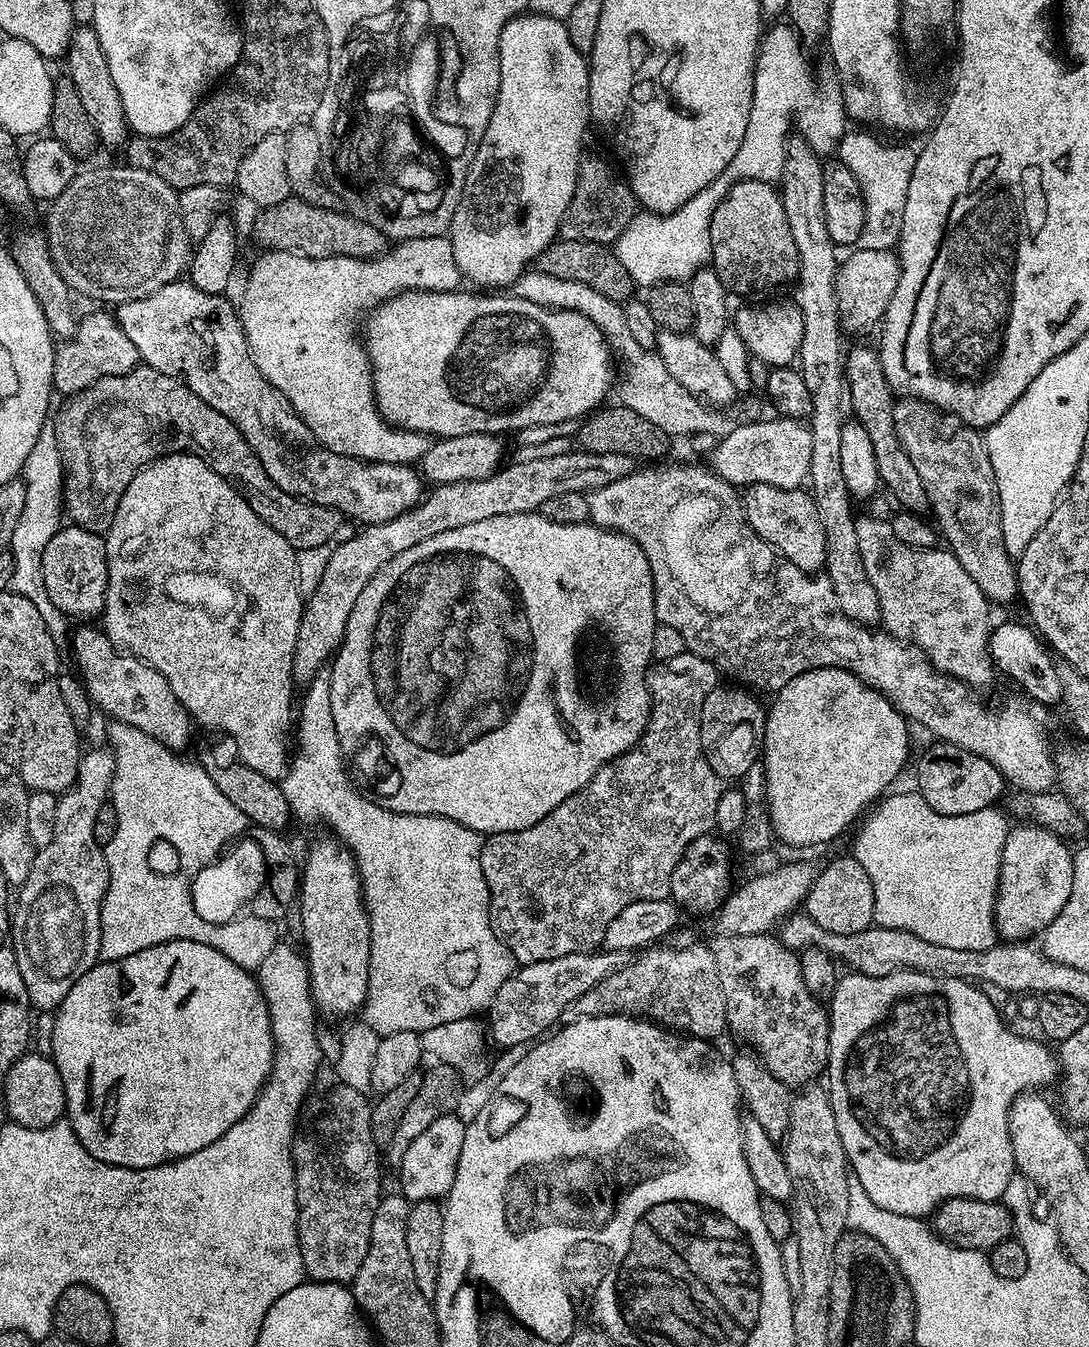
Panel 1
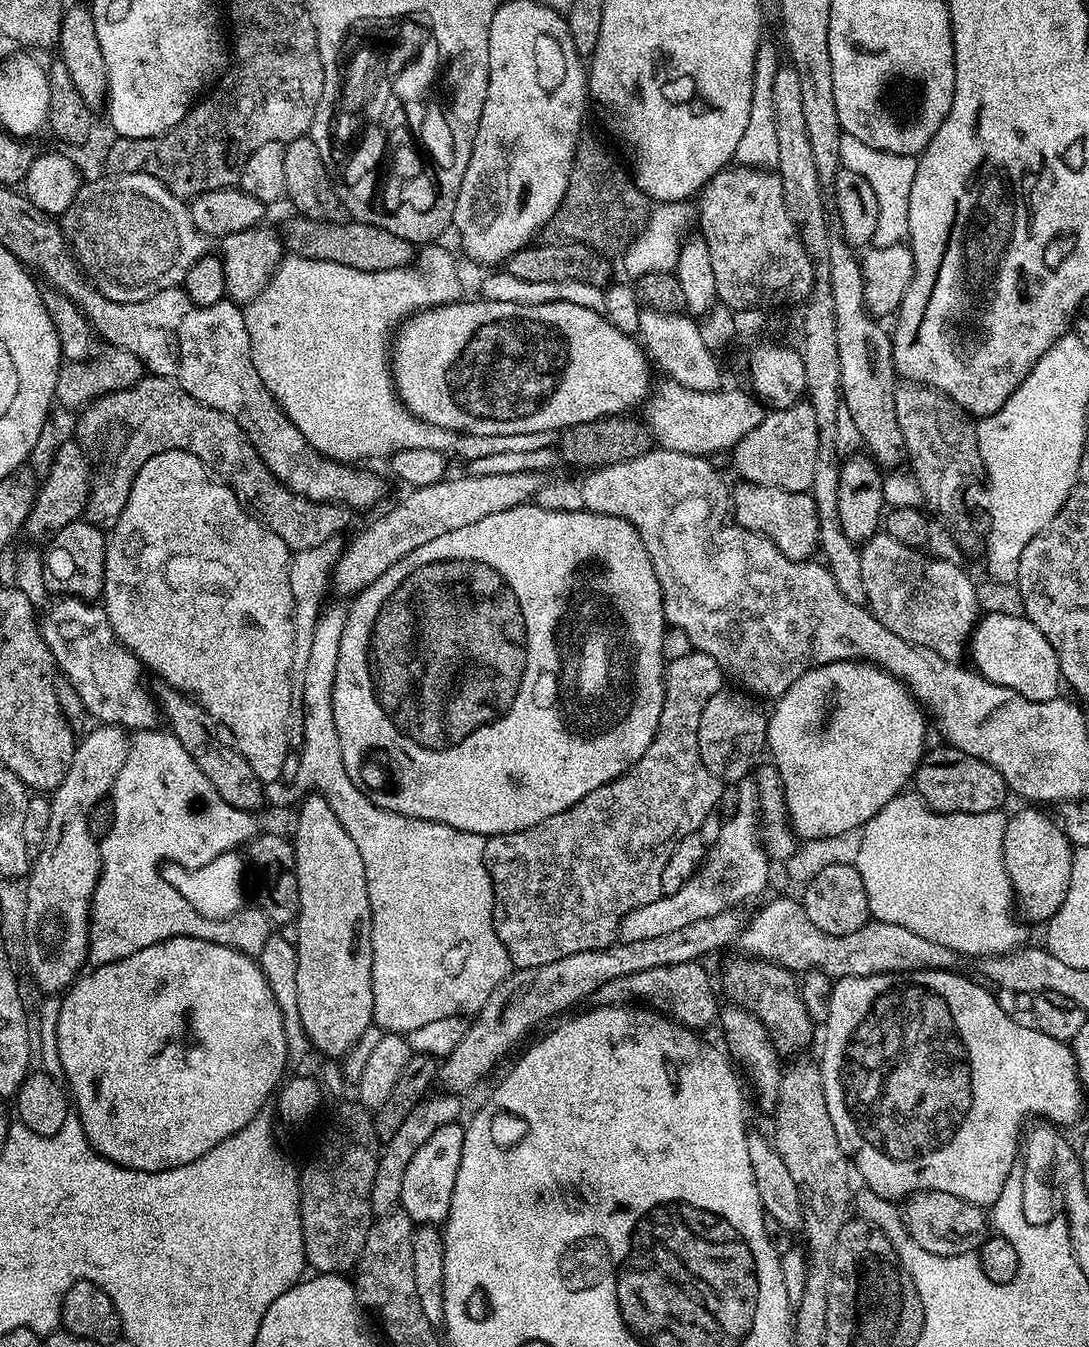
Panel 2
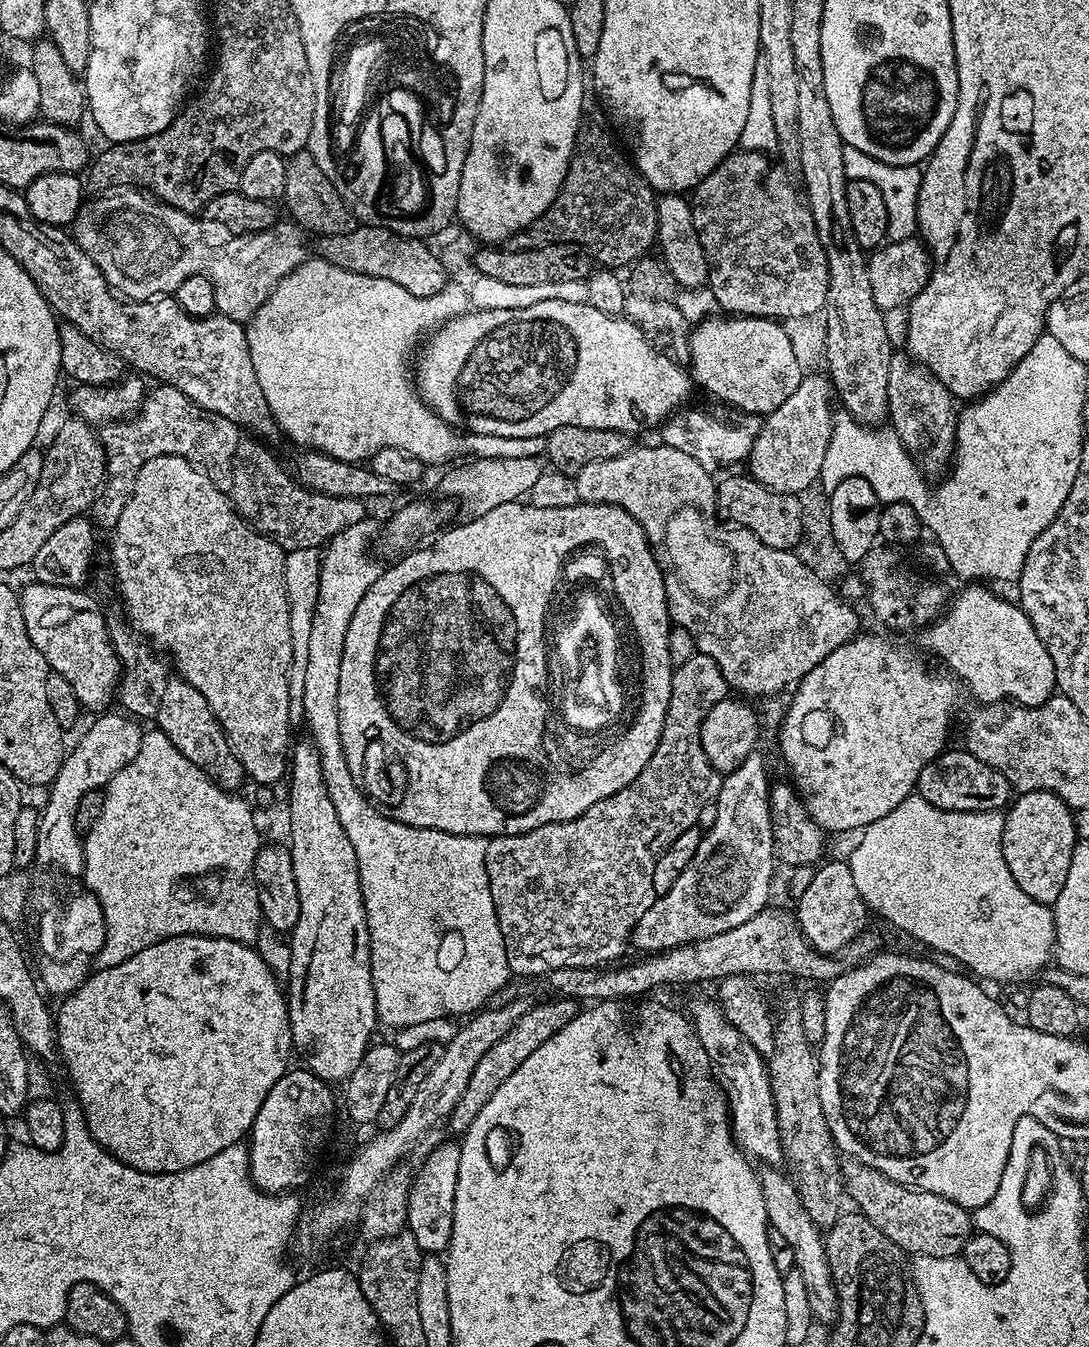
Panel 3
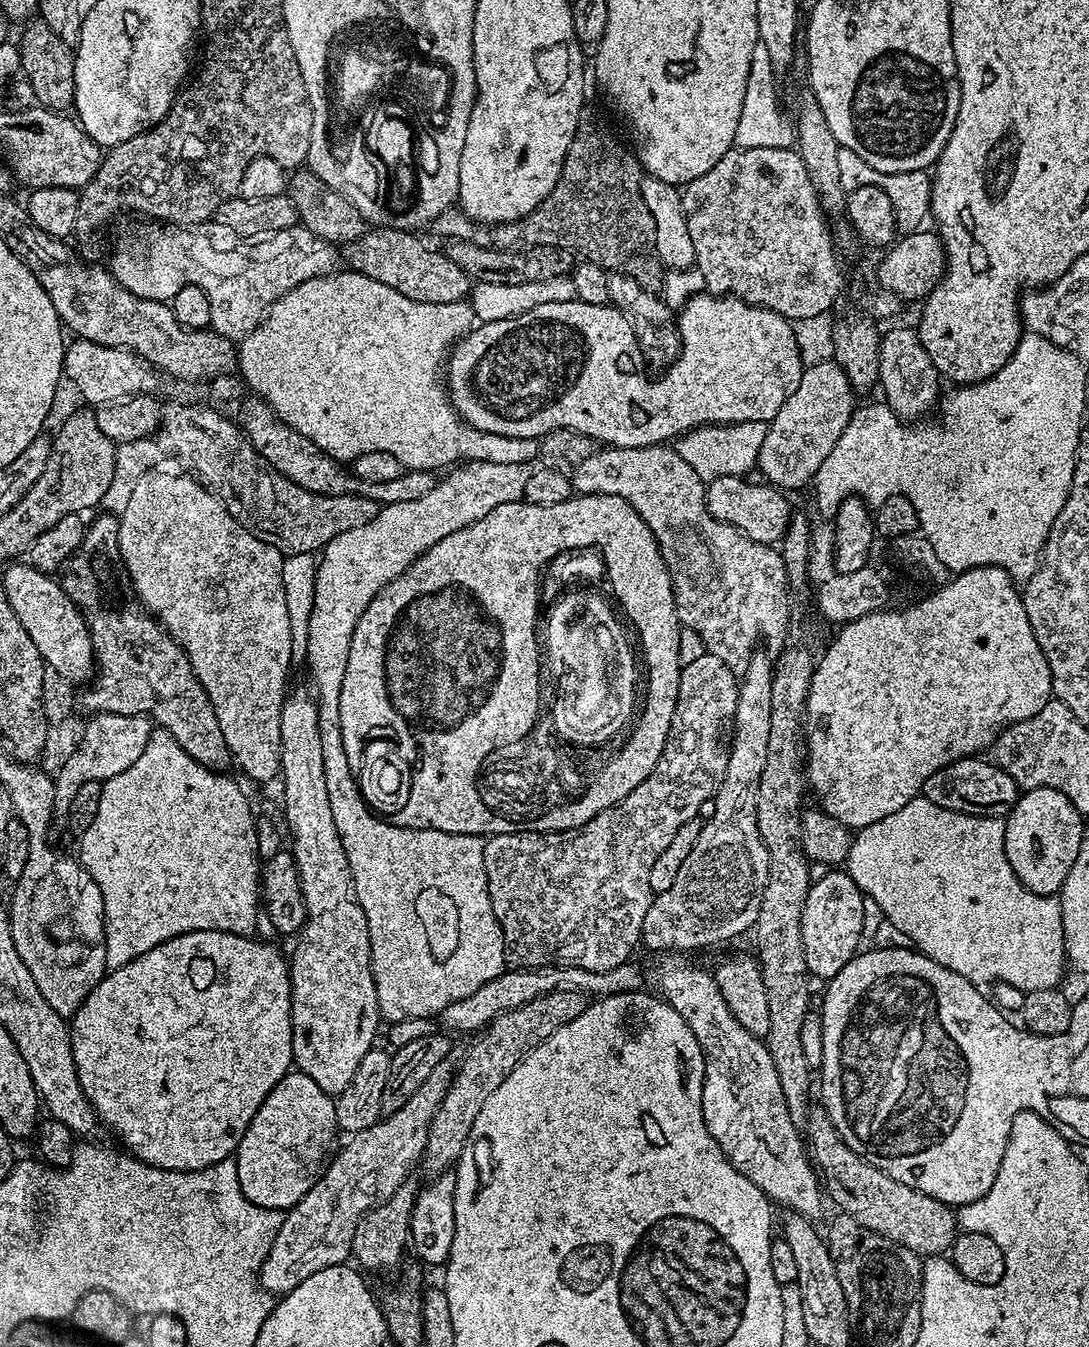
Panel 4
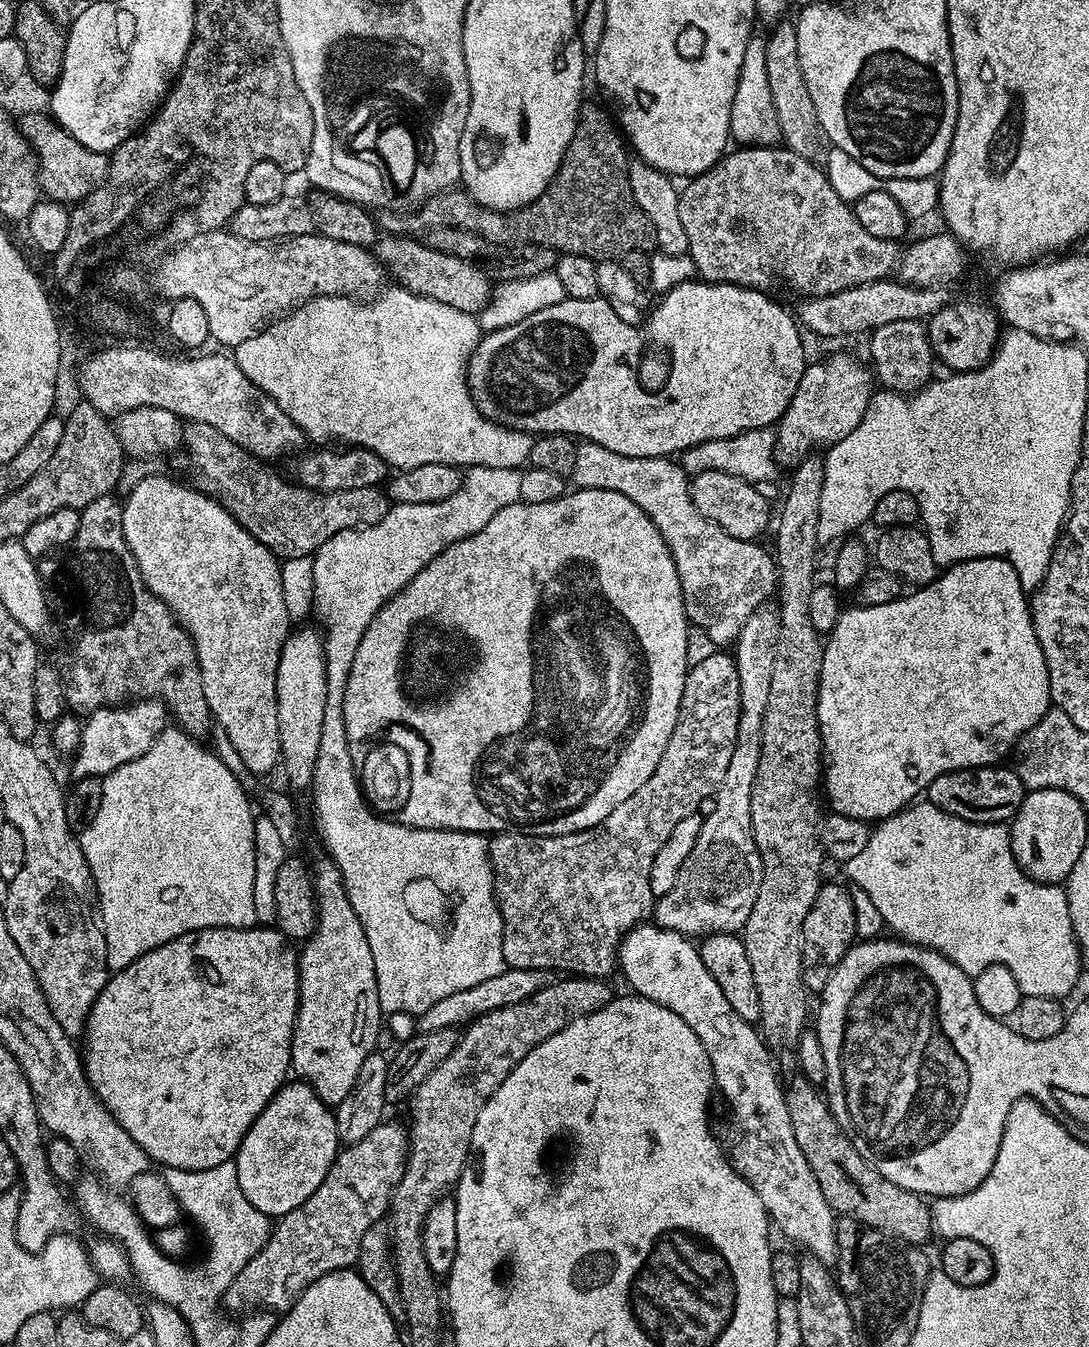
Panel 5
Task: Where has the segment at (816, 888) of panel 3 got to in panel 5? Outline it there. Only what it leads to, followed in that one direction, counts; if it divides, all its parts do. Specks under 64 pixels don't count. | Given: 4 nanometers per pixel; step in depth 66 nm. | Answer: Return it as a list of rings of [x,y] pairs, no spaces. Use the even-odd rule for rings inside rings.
[[[840,882],[821,883],[814,898],[814,906],[810,906],[810,914],[806,914],[806,922],[802,926],[800,935],[802,978],[804,985],[812,994],[823,992],[830,974],[834,974],[838,962],[842,962],[842,958],[857,939],[856,904],[852,901],[851,894],[841,884]]]

